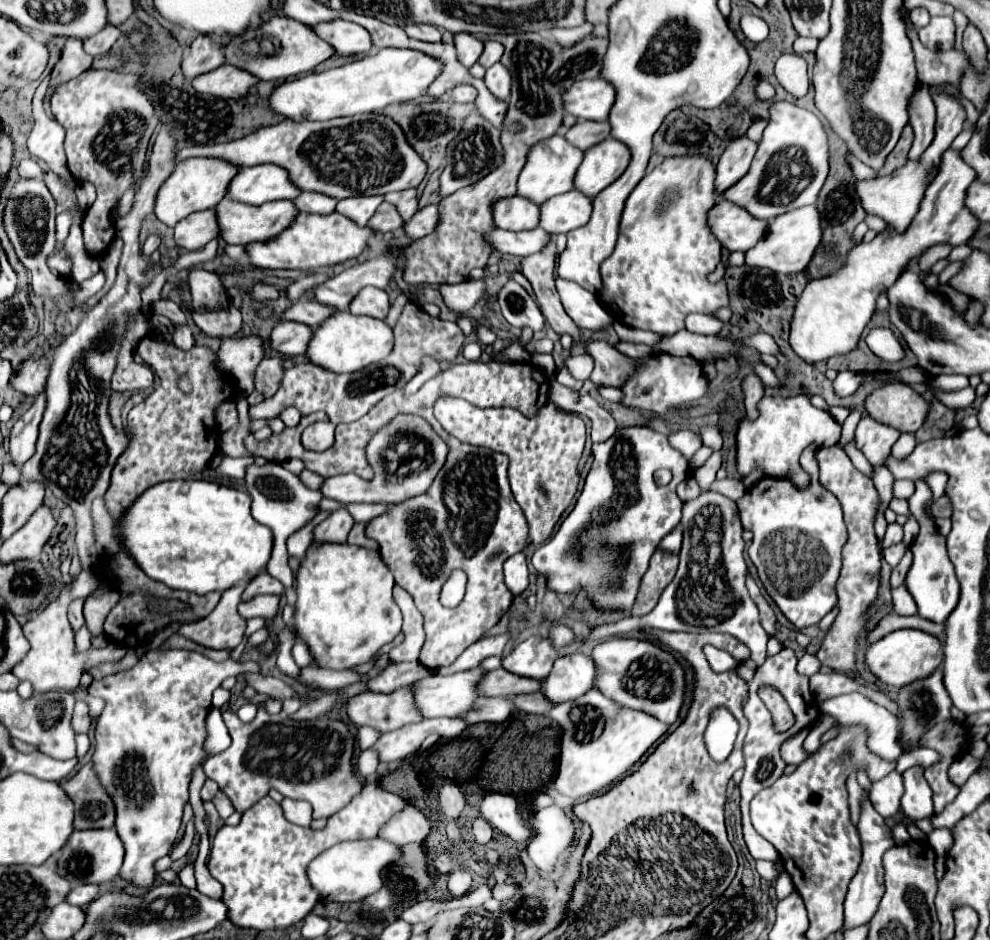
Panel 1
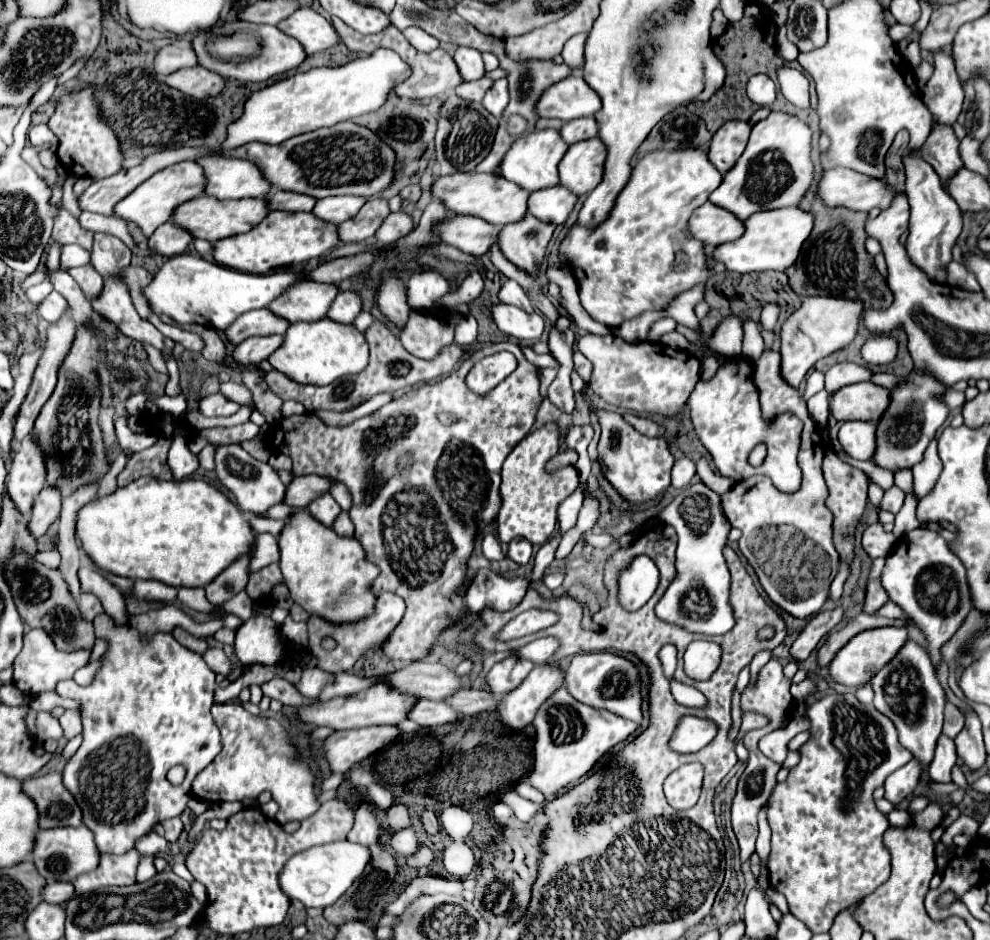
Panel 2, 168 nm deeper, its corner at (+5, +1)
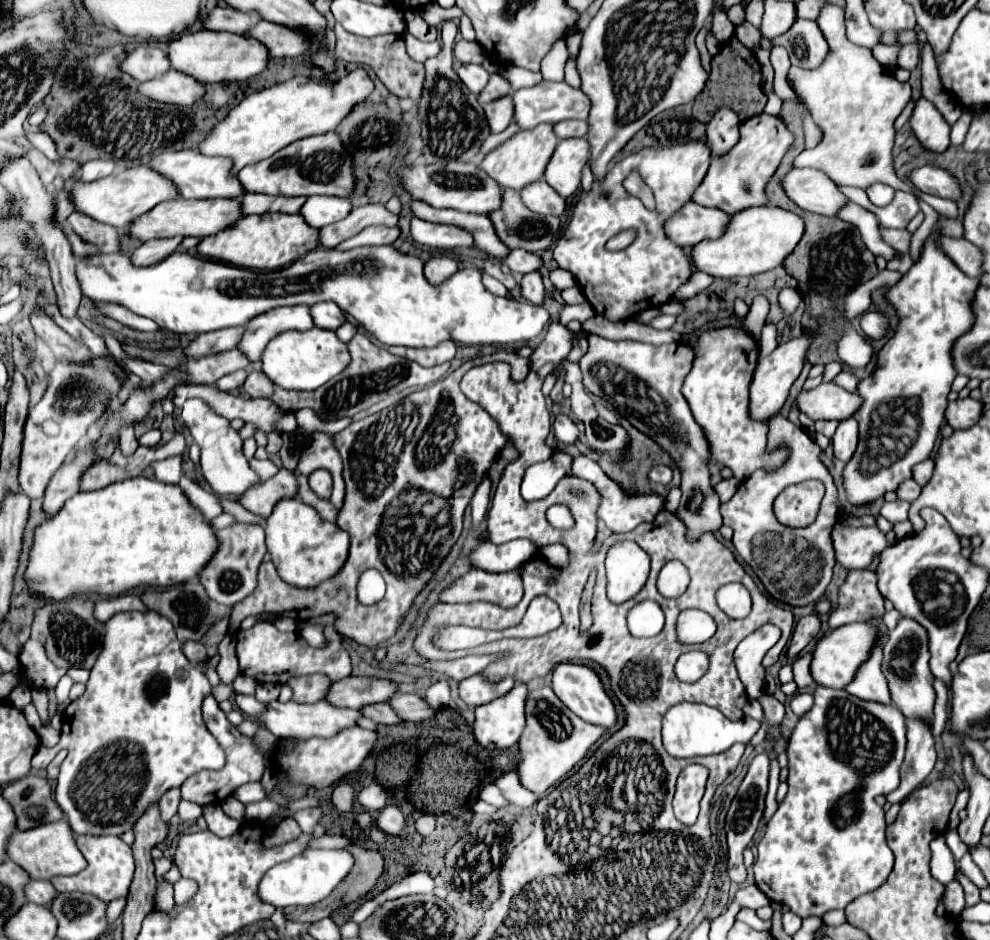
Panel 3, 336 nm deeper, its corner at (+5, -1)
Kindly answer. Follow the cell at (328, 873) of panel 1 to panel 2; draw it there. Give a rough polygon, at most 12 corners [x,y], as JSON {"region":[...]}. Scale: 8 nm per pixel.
{"region":[[343,840],[299,852],[279,888],[307,908],[333,904],[369,864]]}

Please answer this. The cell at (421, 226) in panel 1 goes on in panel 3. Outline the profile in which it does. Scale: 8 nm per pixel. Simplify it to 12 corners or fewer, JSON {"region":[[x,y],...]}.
{"region":[[371,226],[341,242],[341,250],[387,246],[401,234],[399,226]]}

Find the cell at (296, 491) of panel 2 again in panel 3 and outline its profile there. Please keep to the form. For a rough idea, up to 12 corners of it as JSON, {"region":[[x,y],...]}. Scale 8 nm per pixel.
{"region":[[281,468],[241,504],[269,518],[277,502],[297,498],[295,470]]}

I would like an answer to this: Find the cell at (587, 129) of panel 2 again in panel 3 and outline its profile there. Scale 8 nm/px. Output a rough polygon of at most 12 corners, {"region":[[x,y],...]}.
{"region":[[585,120],[555,124],[557,138],[581,138],[589,130]]}

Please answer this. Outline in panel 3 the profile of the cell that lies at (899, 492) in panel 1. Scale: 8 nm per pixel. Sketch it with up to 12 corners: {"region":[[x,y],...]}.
{"region":[[885,502],[881,514],[889,522],[907,520],[909,502]]}

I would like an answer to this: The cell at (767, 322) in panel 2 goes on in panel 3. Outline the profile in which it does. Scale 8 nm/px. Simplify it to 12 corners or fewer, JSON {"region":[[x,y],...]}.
{"region":[[793,288],[779,292],[785,316],[793,314],[801,296]]}

